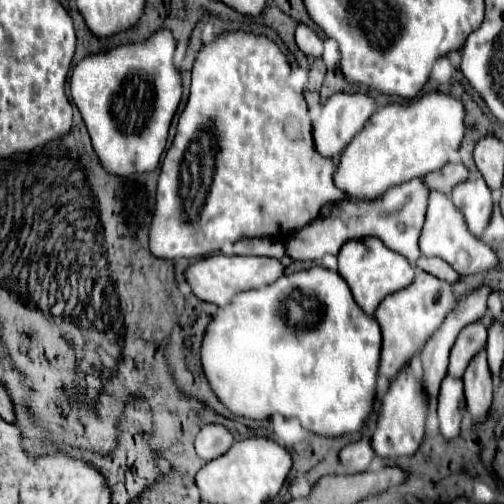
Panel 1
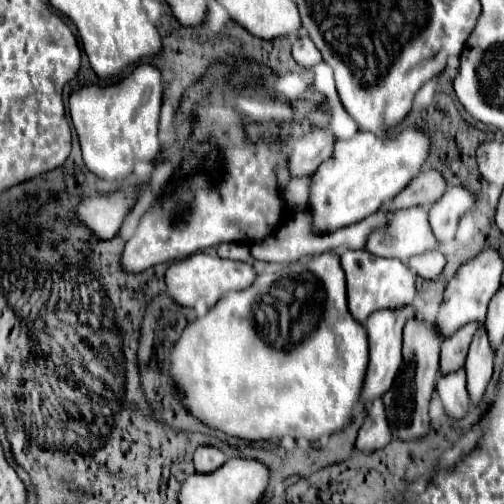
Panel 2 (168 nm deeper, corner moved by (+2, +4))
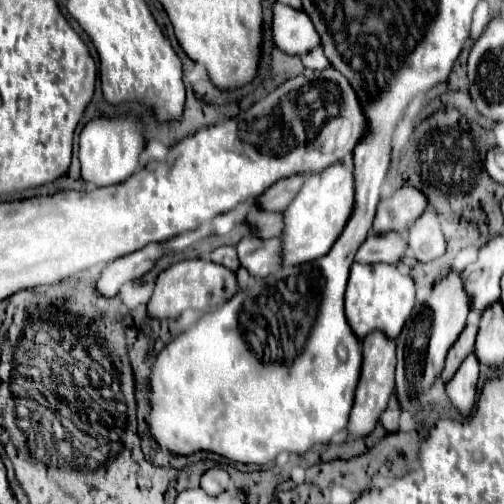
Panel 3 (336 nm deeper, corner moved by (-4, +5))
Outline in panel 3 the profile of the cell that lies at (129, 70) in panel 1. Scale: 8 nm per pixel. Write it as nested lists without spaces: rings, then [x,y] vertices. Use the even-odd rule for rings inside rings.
[[[130,114],[118,118],[94,118],[80,132],[80,174],[84,182],[92,182],[96,186],[112,186],[130,178],[140,162],[140,154],[144,152],[144,136],[142,126]]]

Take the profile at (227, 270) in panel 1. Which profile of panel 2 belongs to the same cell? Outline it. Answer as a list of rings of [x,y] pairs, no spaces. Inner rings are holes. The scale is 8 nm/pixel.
[[[196,253],[182,261],[174,261],[166,271],[166,285],[170,289],[170,295],[176,303],[182,307],[214,307],[224,293],[228,291],[240,291],[248,289],[256,279],[256,271],[250,263],[222,259],[216,253]]]

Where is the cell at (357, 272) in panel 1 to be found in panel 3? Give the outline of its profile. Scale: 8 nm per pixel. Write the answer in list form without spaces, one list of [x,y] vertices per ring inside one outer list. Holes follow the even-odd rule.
[[[352,264],[348,288],[346,288],[346,302],[344,312],[352,332],[364,340],[374,330],[386,334],[386,338],[396,338],[414,308],[414,282],[410,276],[398,272],[392,264],[378,264],[378,266],[358,266]]]

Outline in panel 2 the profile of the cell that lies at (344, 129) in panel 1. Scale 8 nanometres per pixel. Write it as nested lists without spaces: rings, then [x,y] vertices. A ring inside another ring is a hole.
[[[312,127],[302,139],[296,141],[296,149],[292,143],[288,155],[288,169],[300,177],[314,173],[318,165],[328,159],[328,155],[332,155],[334,143],[336,139],[330,127]]]

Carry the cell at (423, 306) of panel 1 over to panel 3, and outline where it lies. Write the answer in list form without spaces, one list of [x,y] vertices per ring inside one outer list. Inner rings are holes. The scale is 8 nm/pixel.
[[[372,332],[362,340],[362,372],[360,372],[360,382],[354,394],[354,408],[350,412],[350,422],[348,422],[348,438],[352,440],[364,440],[370,436],[370,432],[376,428],[380,414],[386,410],[388,398],[394,392],[394,340],[388,340],[380,332]]]

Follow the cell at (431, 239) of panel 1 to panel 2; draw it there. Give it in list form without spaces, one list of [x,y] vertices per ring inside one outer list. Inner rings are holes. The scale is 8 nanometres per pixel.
[[[408,207],[392,213],[392,227],[372,235],[366,243],[366,251],[374,251],[380,257],[396,257],[408,263],[410,257],[434,251],[440,243],[430,227],[426,207]]]

